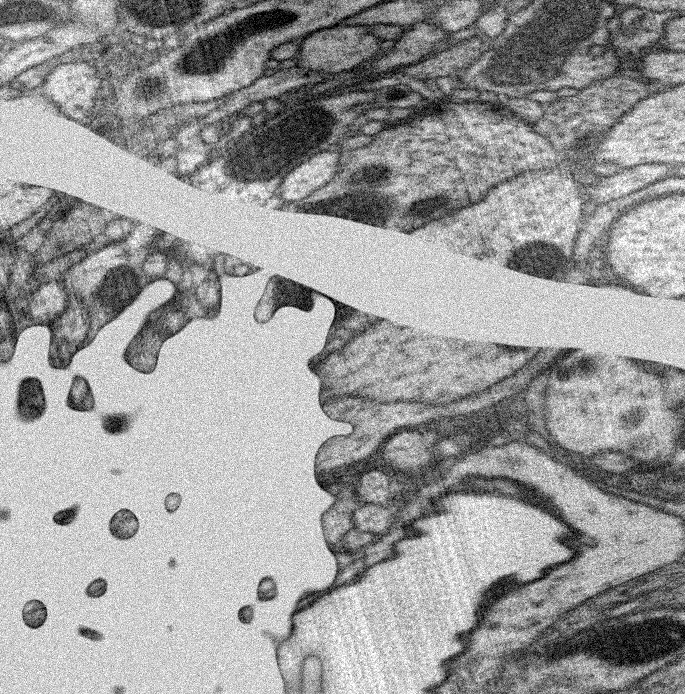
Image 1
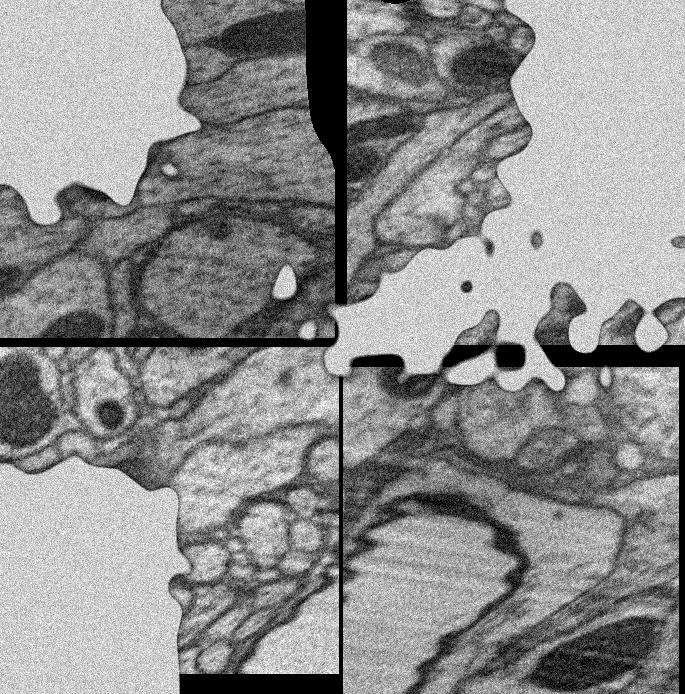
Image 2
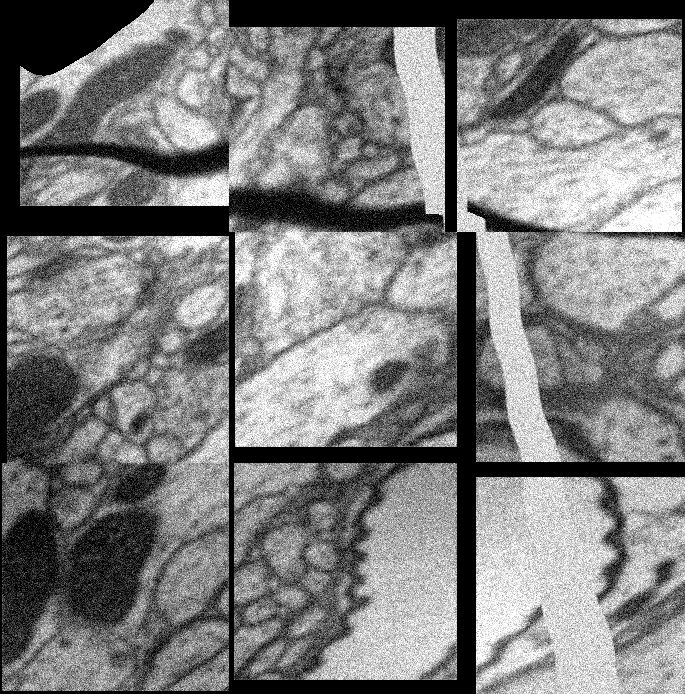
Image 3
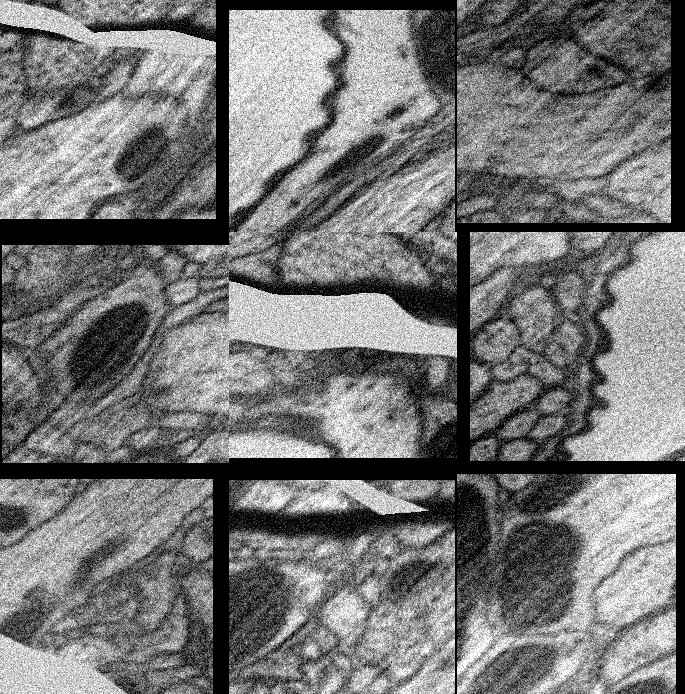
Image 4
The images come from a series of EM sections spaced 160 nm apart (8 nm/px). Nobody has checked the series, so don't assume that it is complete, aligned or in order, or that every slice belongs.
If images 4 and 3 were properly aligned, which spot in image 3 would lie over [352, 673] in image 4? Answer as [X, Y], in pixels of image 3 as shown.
[137, 449]

